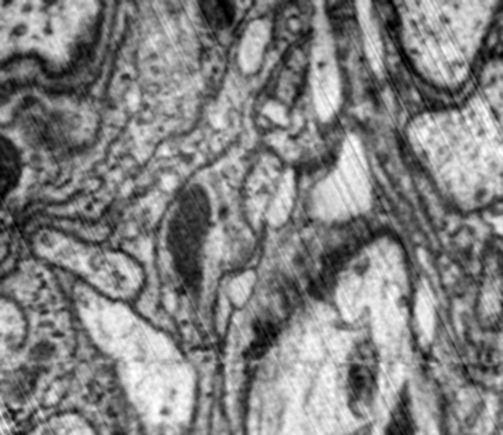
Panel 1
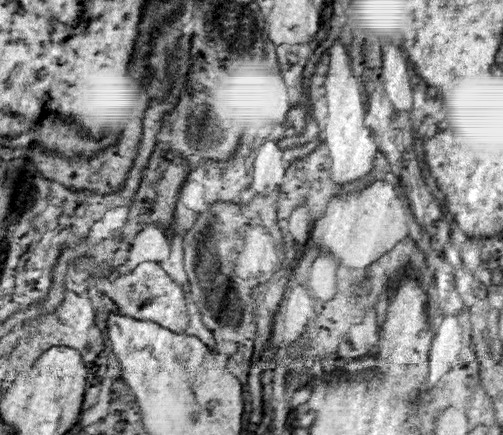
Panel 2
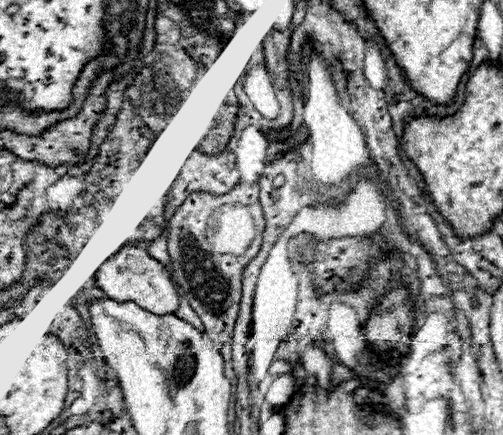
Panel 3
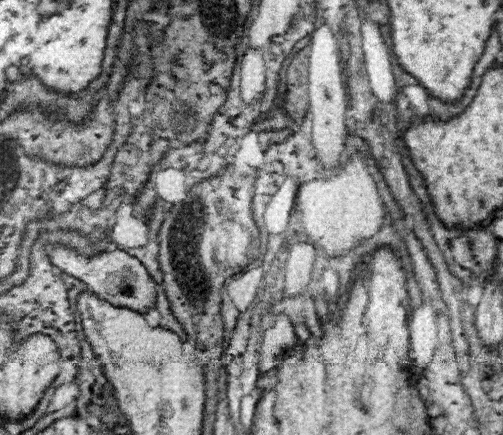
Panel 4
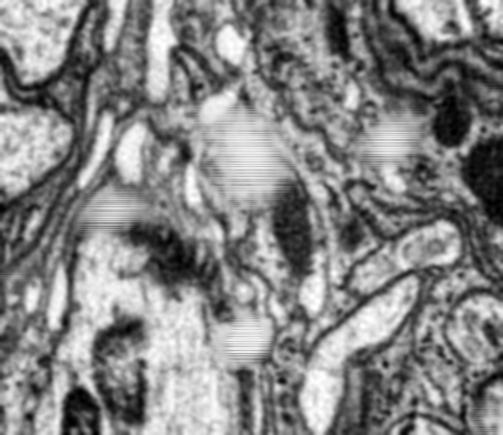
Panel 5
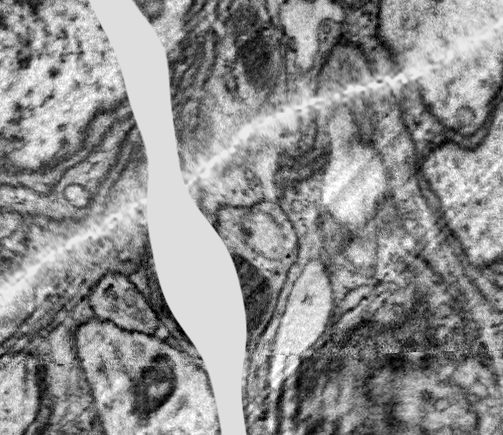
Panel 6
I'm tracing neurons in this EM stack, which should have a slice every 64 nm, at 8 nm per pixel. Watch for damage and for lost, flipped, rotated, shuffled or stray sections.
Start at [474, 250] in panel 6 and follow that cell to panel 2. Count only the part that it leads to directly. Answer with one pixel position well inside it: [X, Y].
[484, 171]

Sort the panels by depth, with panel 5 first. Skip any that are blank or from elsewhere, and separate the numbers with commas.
5, 1, 4, 2, 3, 6

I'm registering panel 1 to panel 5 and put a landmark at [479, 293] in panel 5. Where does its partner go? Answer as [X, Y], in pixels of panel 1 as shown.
[2, 287]

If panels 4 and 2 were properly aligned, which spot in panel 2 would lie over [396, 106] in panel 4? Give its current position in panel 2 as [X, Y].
[413, 106]

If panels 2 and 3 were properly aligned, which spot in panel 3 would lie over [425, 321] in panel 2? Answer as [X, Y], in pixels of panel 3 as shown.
[410, 301]

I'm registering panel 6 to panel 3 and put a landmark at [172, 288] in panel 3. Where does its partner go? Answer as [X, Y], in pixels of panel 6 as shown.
[144, 307]

